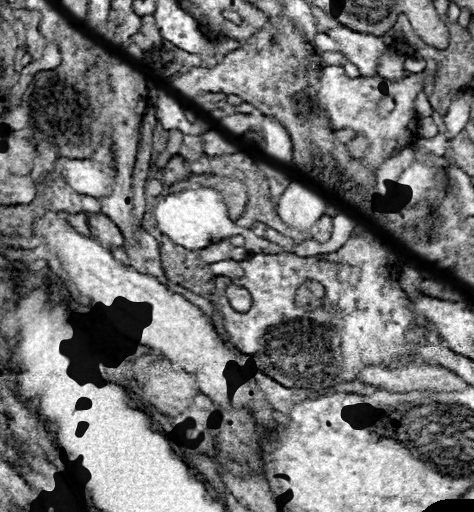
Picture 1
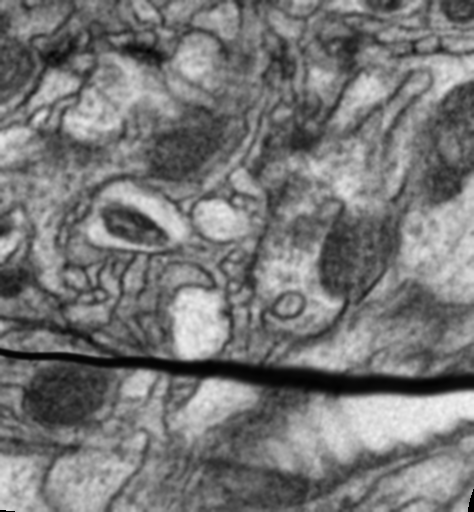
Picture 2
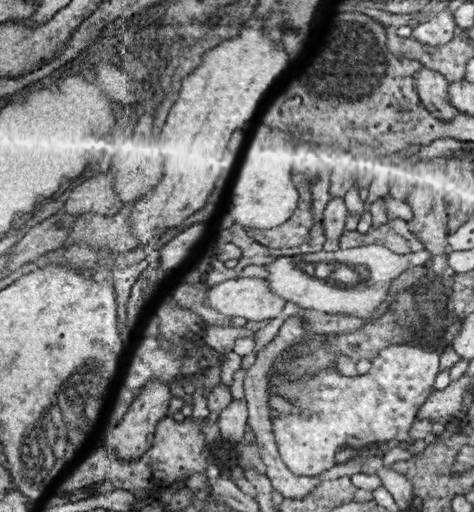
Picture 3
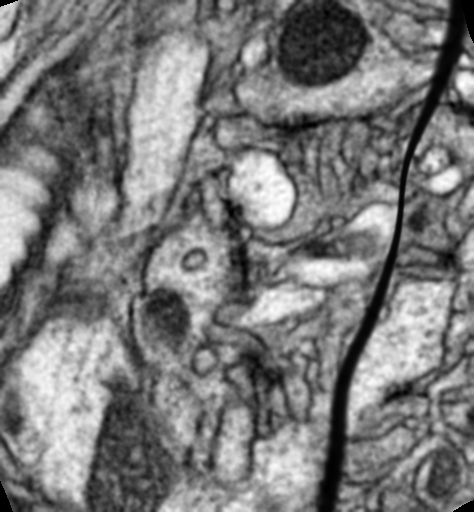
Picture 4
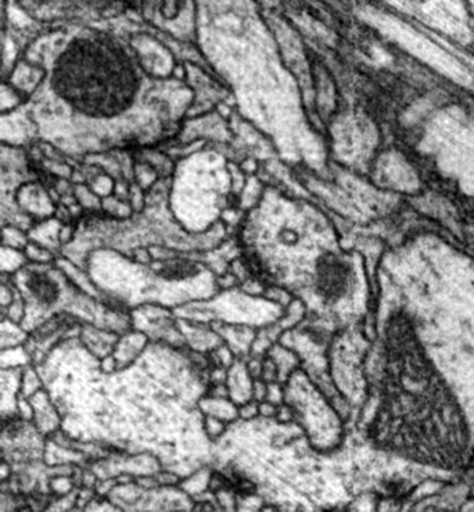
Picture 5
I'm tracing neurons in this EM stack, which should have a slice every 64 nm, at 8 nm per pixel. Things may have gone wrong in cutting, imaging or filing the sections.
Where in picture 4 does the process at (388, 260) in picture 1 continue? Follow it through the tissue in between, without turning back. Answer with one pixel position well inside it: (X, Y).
(180, 305)

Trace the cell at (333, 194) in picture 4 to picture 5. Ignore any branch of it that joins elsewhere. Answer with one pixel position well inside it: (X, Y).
(135, 196)

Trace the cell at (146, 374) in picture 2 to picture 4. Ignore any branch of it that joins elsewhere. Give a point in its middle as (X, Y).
(255, 54)

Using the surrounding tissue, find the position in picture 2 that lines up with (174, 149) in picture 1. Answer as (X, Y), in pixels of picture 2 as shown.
(130, 317)

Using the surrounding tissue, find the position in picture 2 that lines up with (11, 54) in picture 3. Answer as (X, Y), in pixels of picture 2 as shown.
(429, 487)

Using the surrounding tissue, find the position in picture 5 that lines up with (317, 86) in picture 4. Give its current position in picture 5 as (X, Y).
(115, 116)

